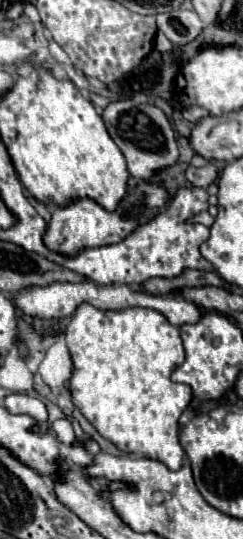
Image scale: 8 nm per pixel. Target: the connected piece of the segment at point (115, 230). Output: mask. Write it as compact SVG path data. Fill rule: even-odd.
M138 182L134 190L128 190L126 198L120 202L116 212L108 212L102 206L98 206L94 200L76 200L64 208L54 208L52 210L52 220L48 222L48 228L42 236L46 248L54 254L62 256L76 256L84 248L94 248L94 246L106 246L106 244L118 244L122 242L138 224L144 224L152 220L168 202L168 194L164 188L160 188L158 182Z

